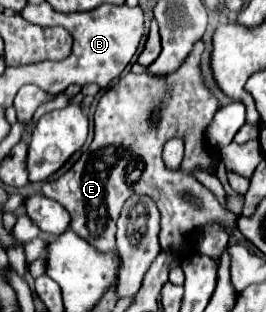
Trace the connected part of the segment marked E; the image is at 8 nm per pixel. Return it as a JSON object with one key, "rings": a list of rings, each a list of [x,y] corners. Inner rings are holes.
{"rings":[[[198,40],[186,62],[182,62],[182,68],[172,76],[158,78],[148,70],[122,76],[98,102],[90,150],[82,154],[64,176],[48,182],[52,194],[46,196],[54,198],[70,212],[70,230],[78,232],[78,236],[88,240],[94,248],[112,250],[116,246],[116,220],[124,202],[134,192],[148,194],[156,200],[162,214],[160,246],[164,250],[172,248],[188,254],[188,234],[210,220],[226,222],[228,232],[232,234],[234,218],[228,218],[216,196],[194,176],[198,168],[216,174],[216,160],[206,140],[206,130],[218,112],[220,102],[210,92],[200,72],[202,54],[204,42]],[[176,136],[184,136],[184,160],[178,170],[168,170],[162,160],[162,148]],[[190,198],[196,198],[198,202],[190,202]]]}

